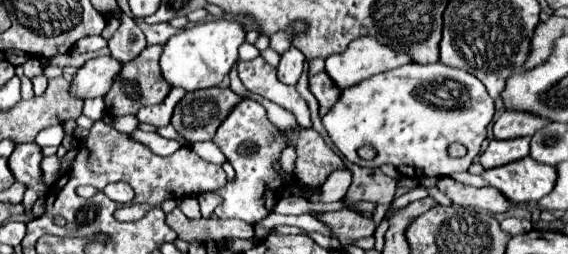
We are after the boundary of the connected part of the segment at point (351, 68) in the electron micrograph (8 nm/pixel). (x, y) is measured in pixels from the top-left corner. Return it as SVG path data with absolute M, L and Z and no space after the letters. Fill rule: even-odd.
M366 35L354 39L344 53L328 57L326 73L340 89L348 89L360 83L362 79L368 79L370 75L402 67L410 61L412 61L410 55L396 53L394 49Z

